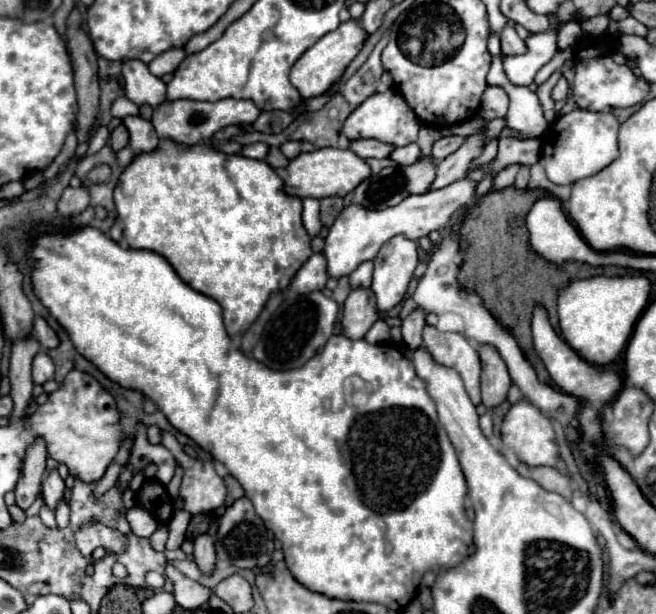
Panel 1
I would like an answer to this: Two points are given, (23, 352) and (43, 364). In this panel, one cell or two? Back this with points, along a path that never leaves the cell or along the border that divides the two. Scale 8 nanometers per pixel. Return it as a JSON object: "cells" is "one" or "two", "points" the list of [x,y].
{"cells":"two","points":[[34,384],[32,378],[33,357],[39,351],[42,350]]}

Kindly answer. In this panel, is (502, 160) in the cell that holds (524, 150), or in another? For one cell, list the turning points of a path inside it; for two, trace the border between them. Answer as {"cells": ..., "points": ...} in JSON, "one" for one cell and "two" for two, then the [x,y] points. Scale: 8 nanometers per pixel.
{"cells":"one","points":[[514,153]]}

